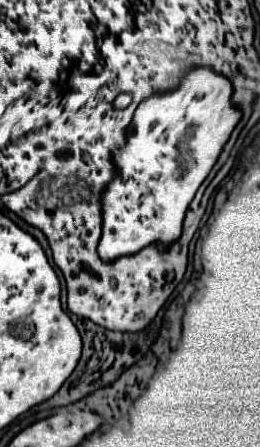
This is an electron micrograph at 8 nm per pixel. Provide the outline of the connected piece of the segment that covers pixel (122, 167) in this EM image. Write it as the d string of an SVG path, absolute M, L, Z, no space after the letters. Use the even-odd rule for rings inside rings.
M199 67L189 71L175 91L155 93L137 107L129 141L113 155L117 177L103 193L103 237L97 247L101 259L133 255L151 243L169 247L179 239L189 203L241 119L231 105L231 93L233 87L223 75ZM173 129L193 131L173 135Z

